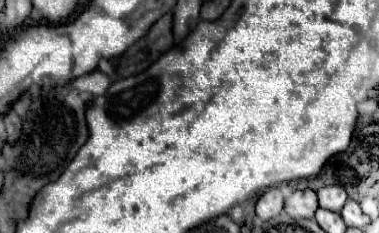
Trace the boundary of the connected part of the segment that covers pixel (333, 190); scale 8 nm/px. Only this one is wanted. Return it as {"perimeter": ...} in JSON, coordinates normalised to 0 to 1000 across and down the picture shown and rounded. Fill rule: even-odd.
{"perimeter":[[[855,798],[839,815],[844,893],[897,910],[902,884],[913,876],[913,858],[918,858],[918,841],[913,841],[913,815],[902,798]]]}

